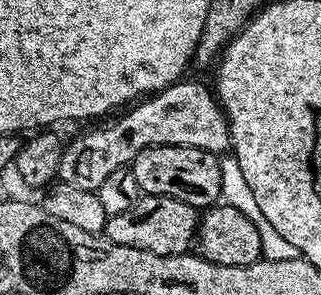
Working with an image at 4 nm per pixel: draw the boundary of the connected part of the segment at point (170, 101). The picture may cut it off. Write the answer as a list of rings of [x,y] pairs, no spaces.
[[[180,79],[167,88],[161,89],[160,92],[132,103],[126,111],[119,114],[124,114],[124,116],[116,115],[111,118],[116,118],[116,120],[108,119],[103,122],[108,122],[108,124],[103,124],[100,128],[91,128],[88,132],[73,137],[72,140],[68,139],[63,150],[58,179],[69,186],[78,186],[81,190],[98,192],[105,178],[113,174],[113,170],[121,170],[130,166],[137,158],[137,154],[141,154],[141,150],[146,148],[168,144],[169,146],[193,146],[216,154],[226,153],[231,147],[231,125],[227,119],[227,113],[223,110],[223,105],[219,102],[218,95],[208,85],[207,89],[205,85],[187,79]]]

